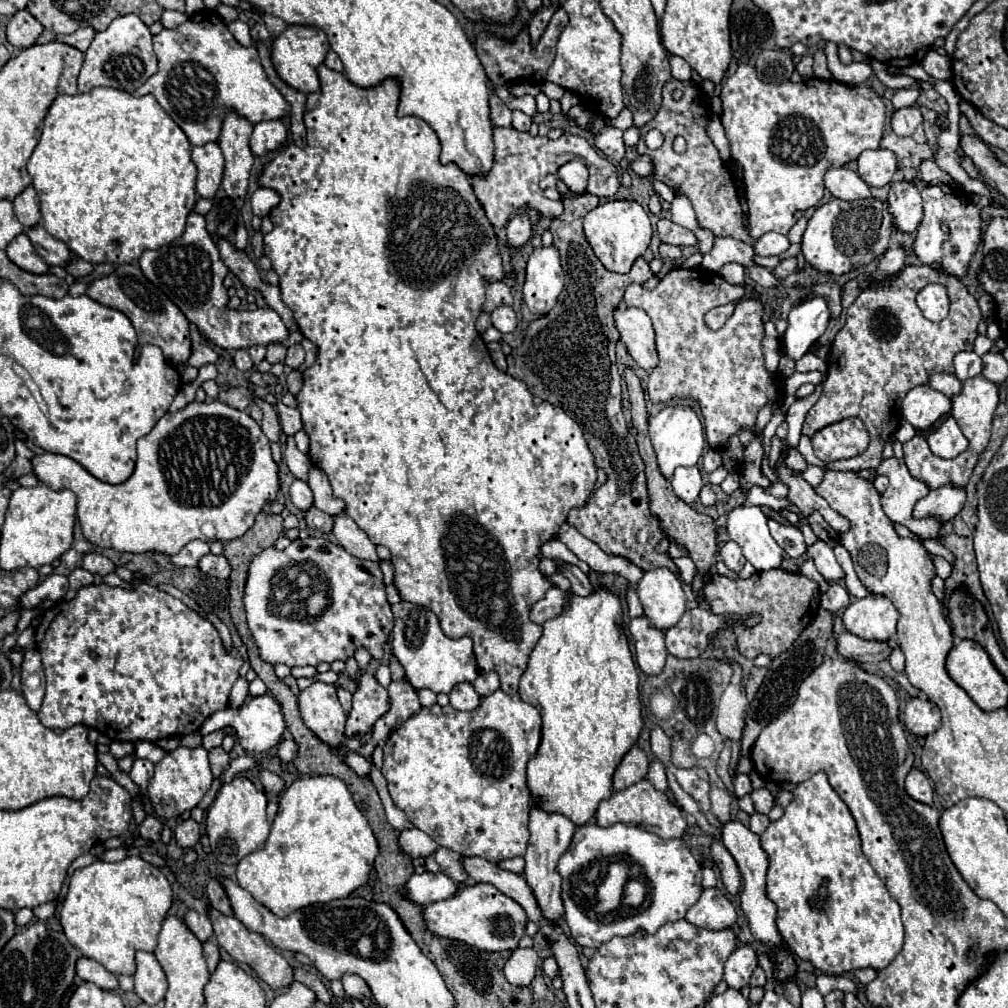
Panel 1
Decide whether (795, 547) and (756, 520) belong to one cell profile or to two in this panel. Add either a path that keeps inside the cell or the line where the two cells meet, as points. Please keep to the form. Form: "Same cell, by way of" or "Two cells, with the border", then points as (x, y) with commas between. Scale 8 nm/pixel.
Two cells, with the border (769, 519), (768, 527), (770, 533), (772, 534), (774, 541), (776, 541), (776, 543), (778, 543), (778, 545), (783, 549), (785, 555)

